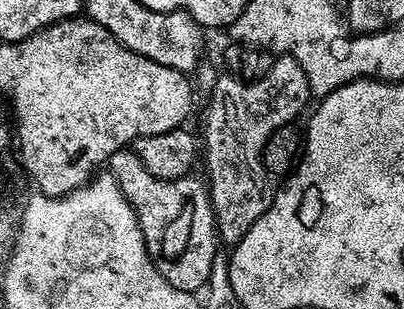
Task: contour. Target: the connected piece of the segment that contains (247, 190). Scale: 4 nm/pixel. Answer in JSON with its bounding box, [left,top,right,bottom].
[203,56,311,248]

